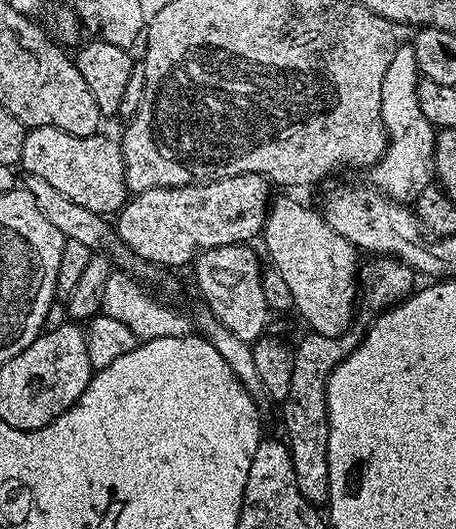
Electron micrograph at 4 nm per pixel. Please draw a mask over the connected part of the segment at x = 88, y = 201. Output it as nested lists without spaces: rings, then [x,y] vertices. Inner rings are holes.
[[[33,127],[24,136],[19,166],[42,181],[50,181],[58,193],[70,197],[74,205],[90,209],[105,217],[115,216],[130,198],[124,154],[115,138],[107,139],[104,133],[78,137],[53,127]]]

